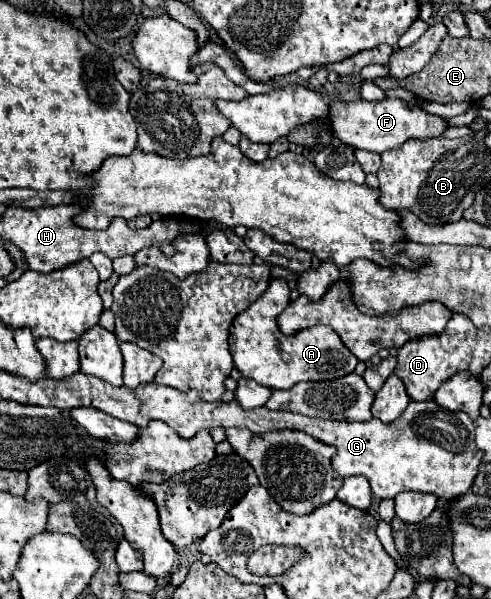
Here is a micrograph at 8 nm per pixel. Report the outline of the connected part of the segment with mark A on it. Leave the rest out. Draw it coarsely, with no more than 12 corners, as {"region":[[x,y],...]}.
{"region":[[284,279],[230,329],[236,369],[270,389],[352,373],[332,327],[284,335]]}

